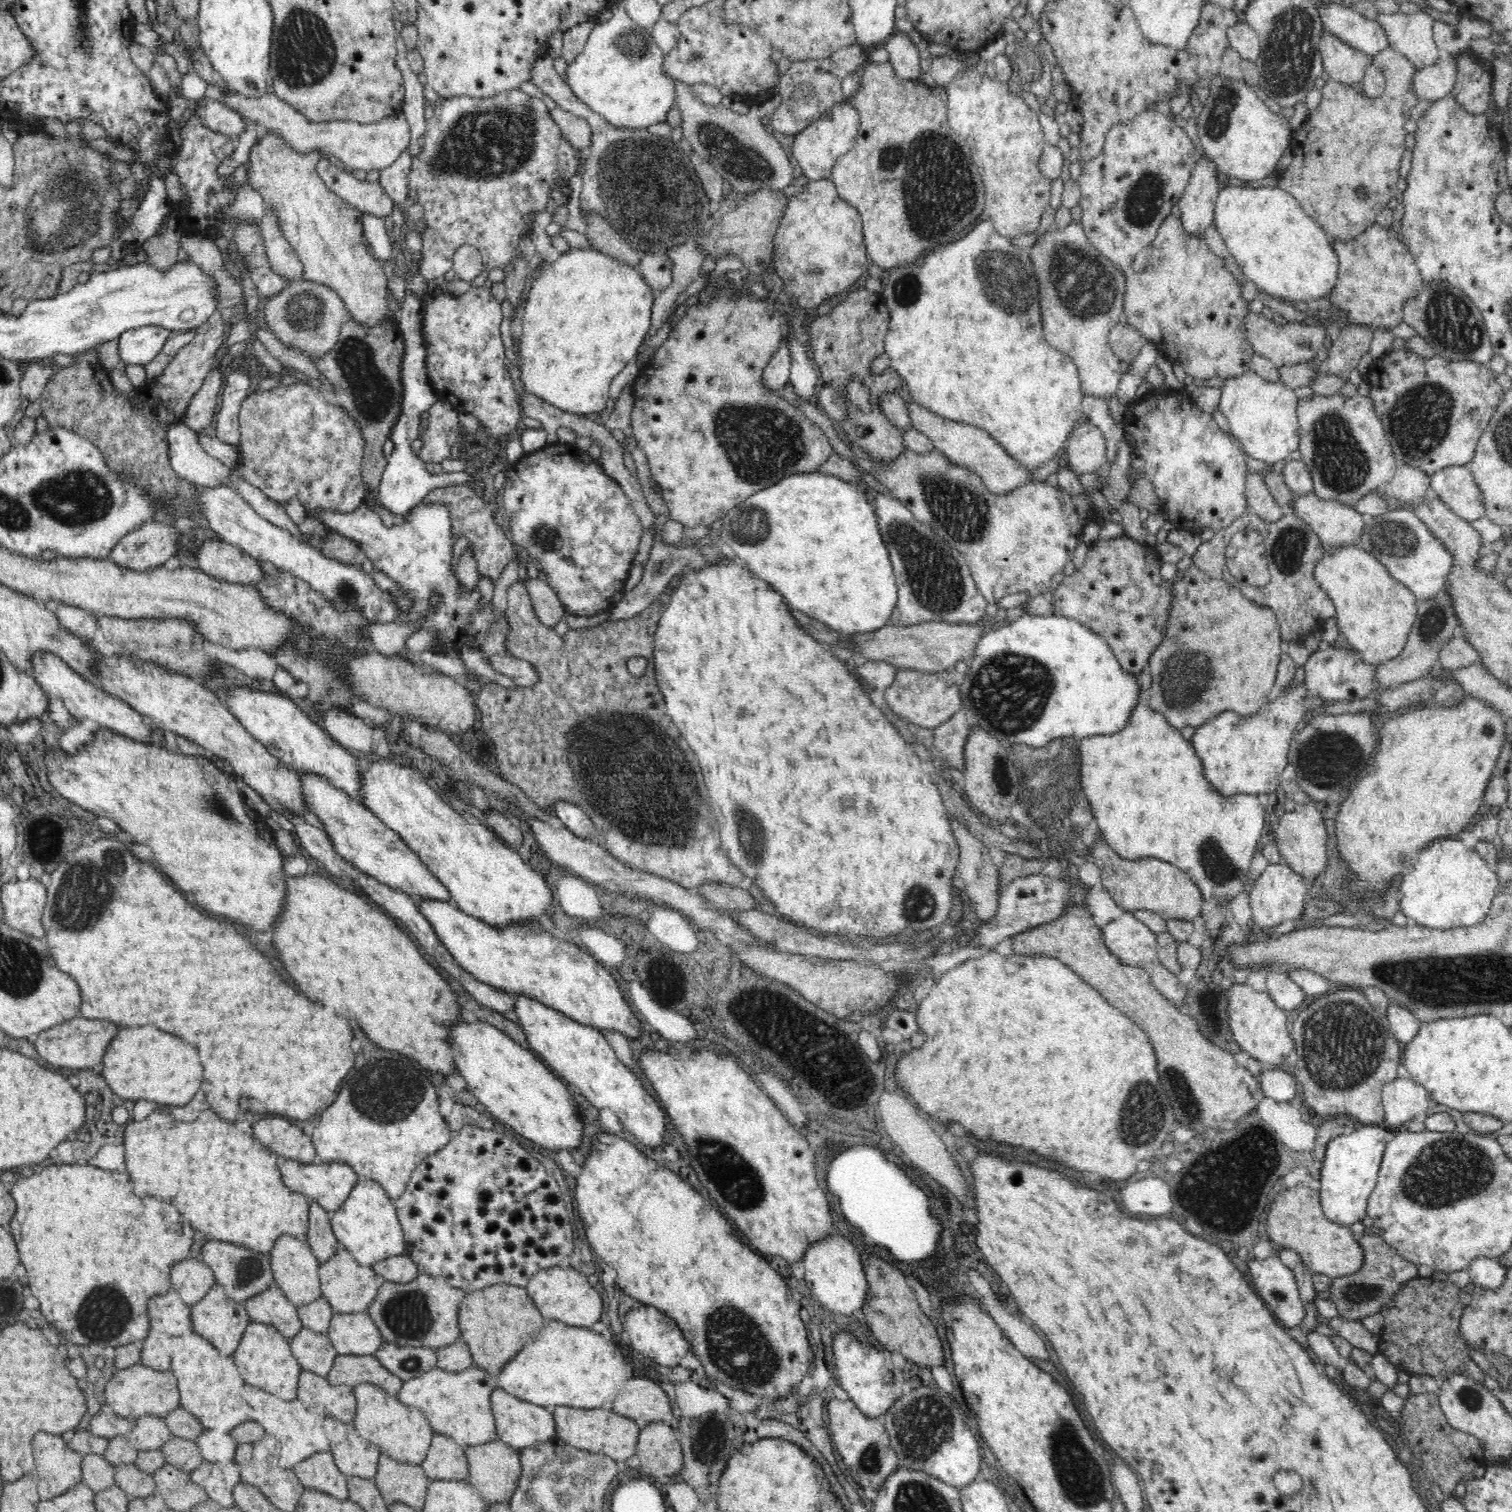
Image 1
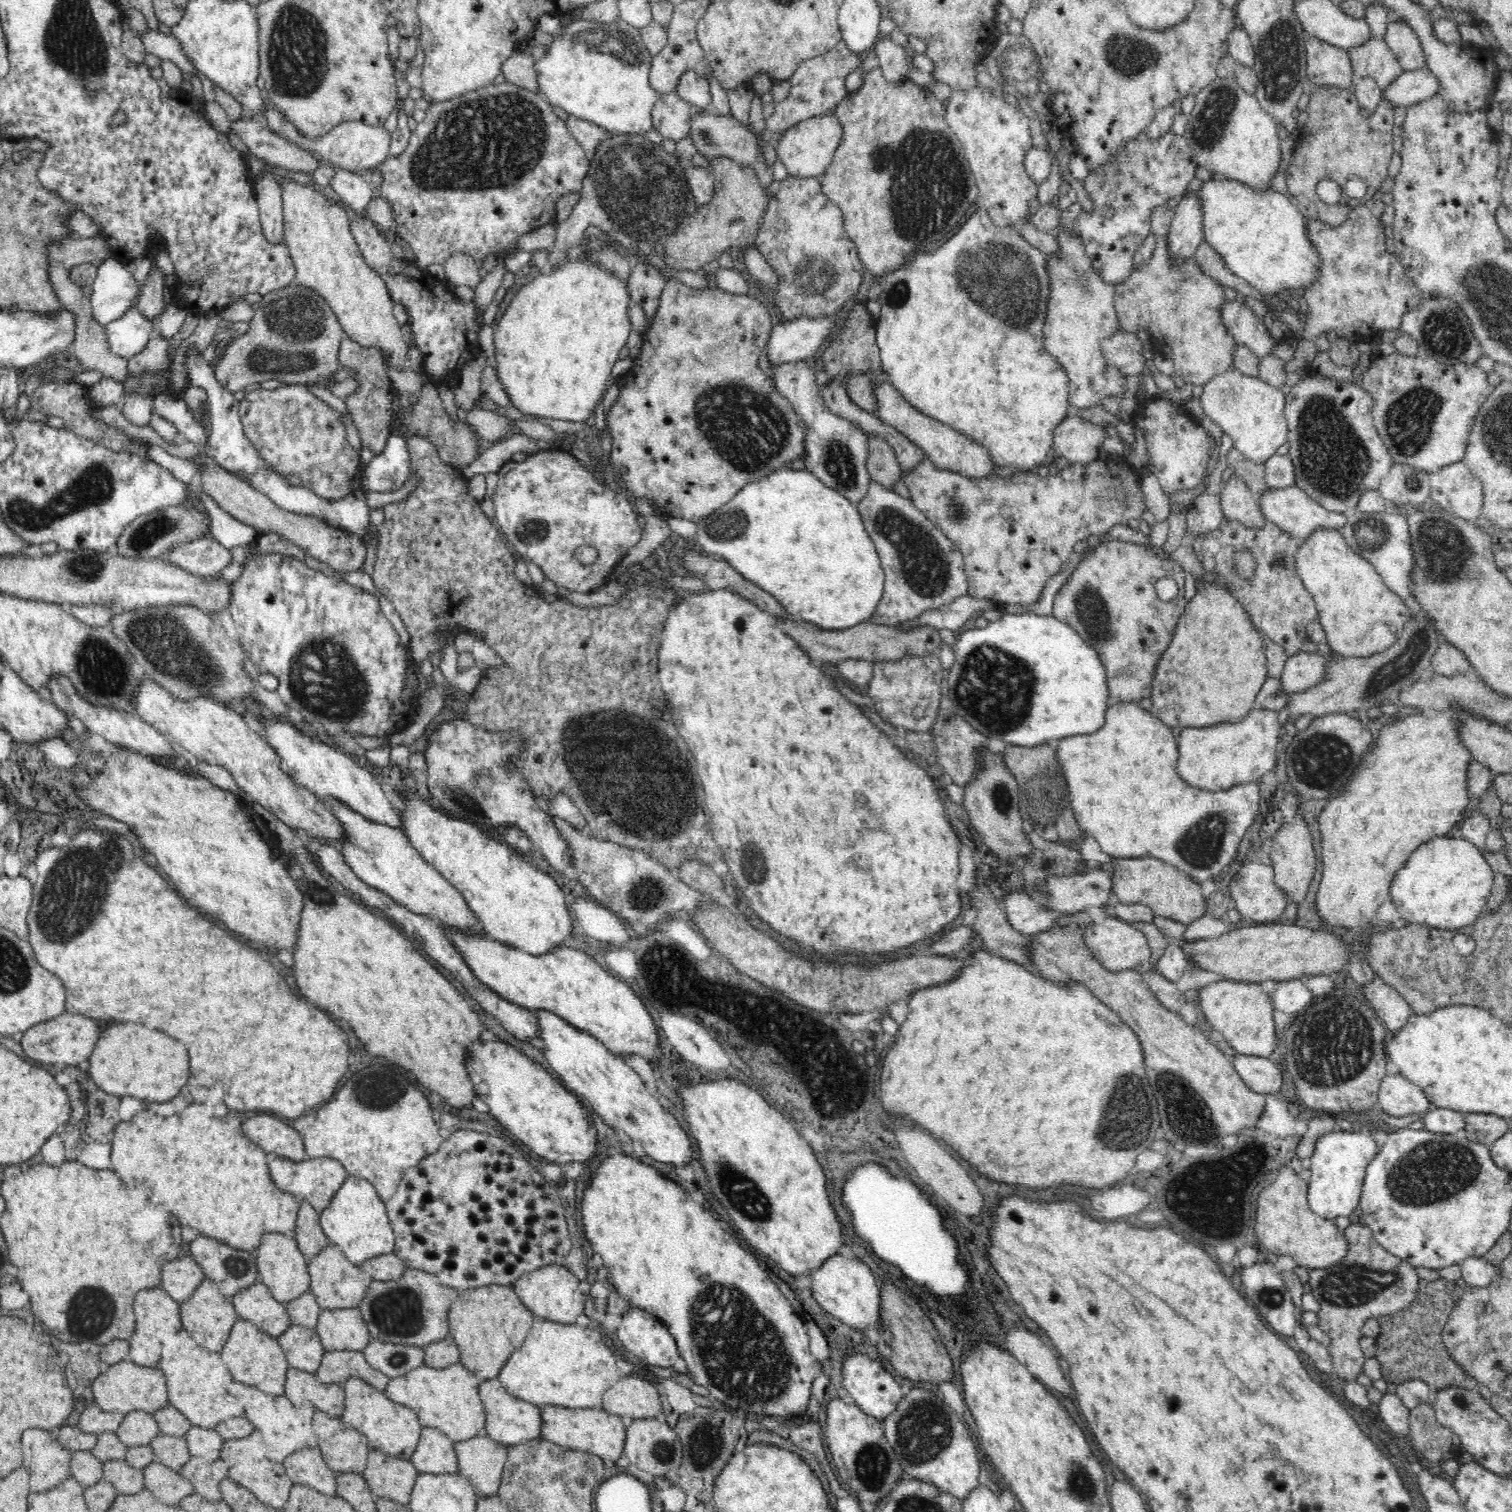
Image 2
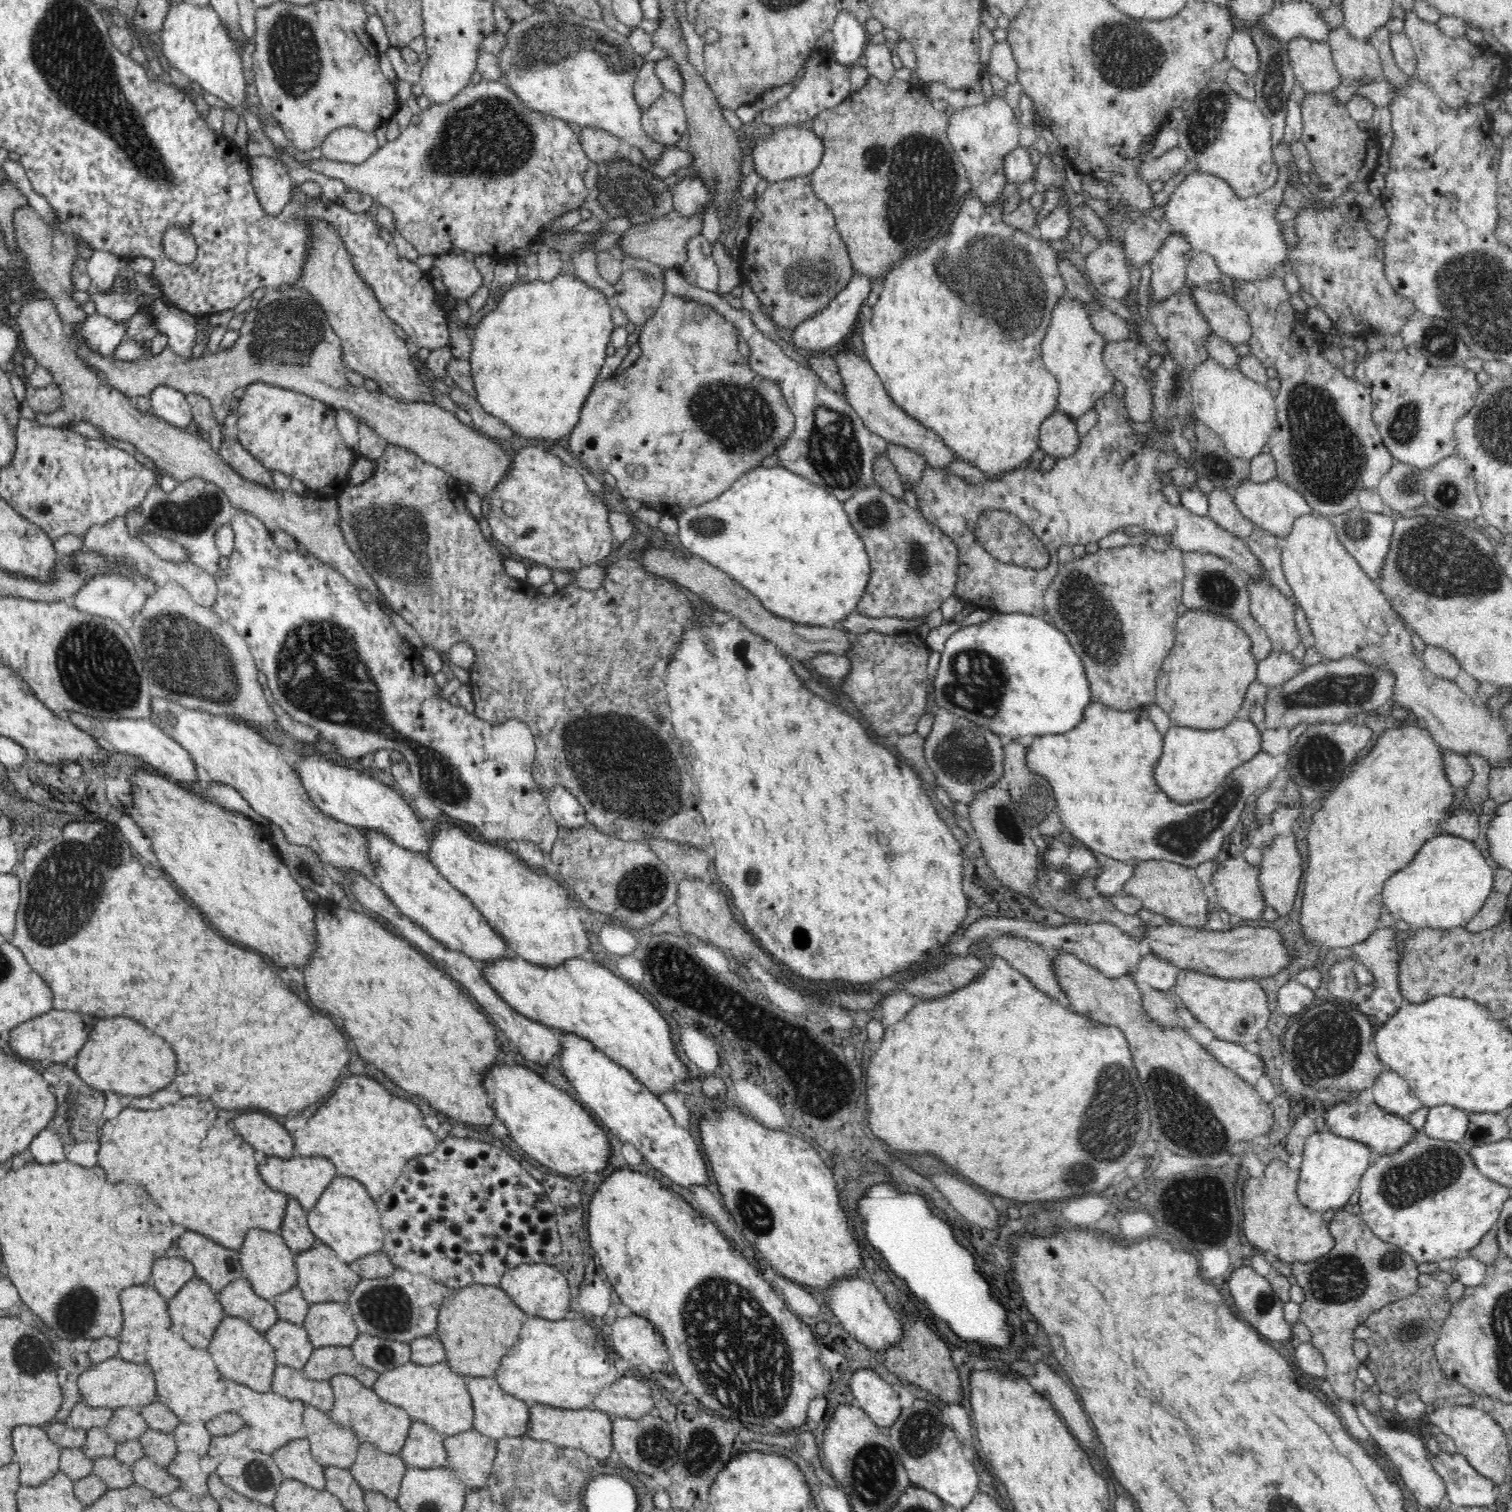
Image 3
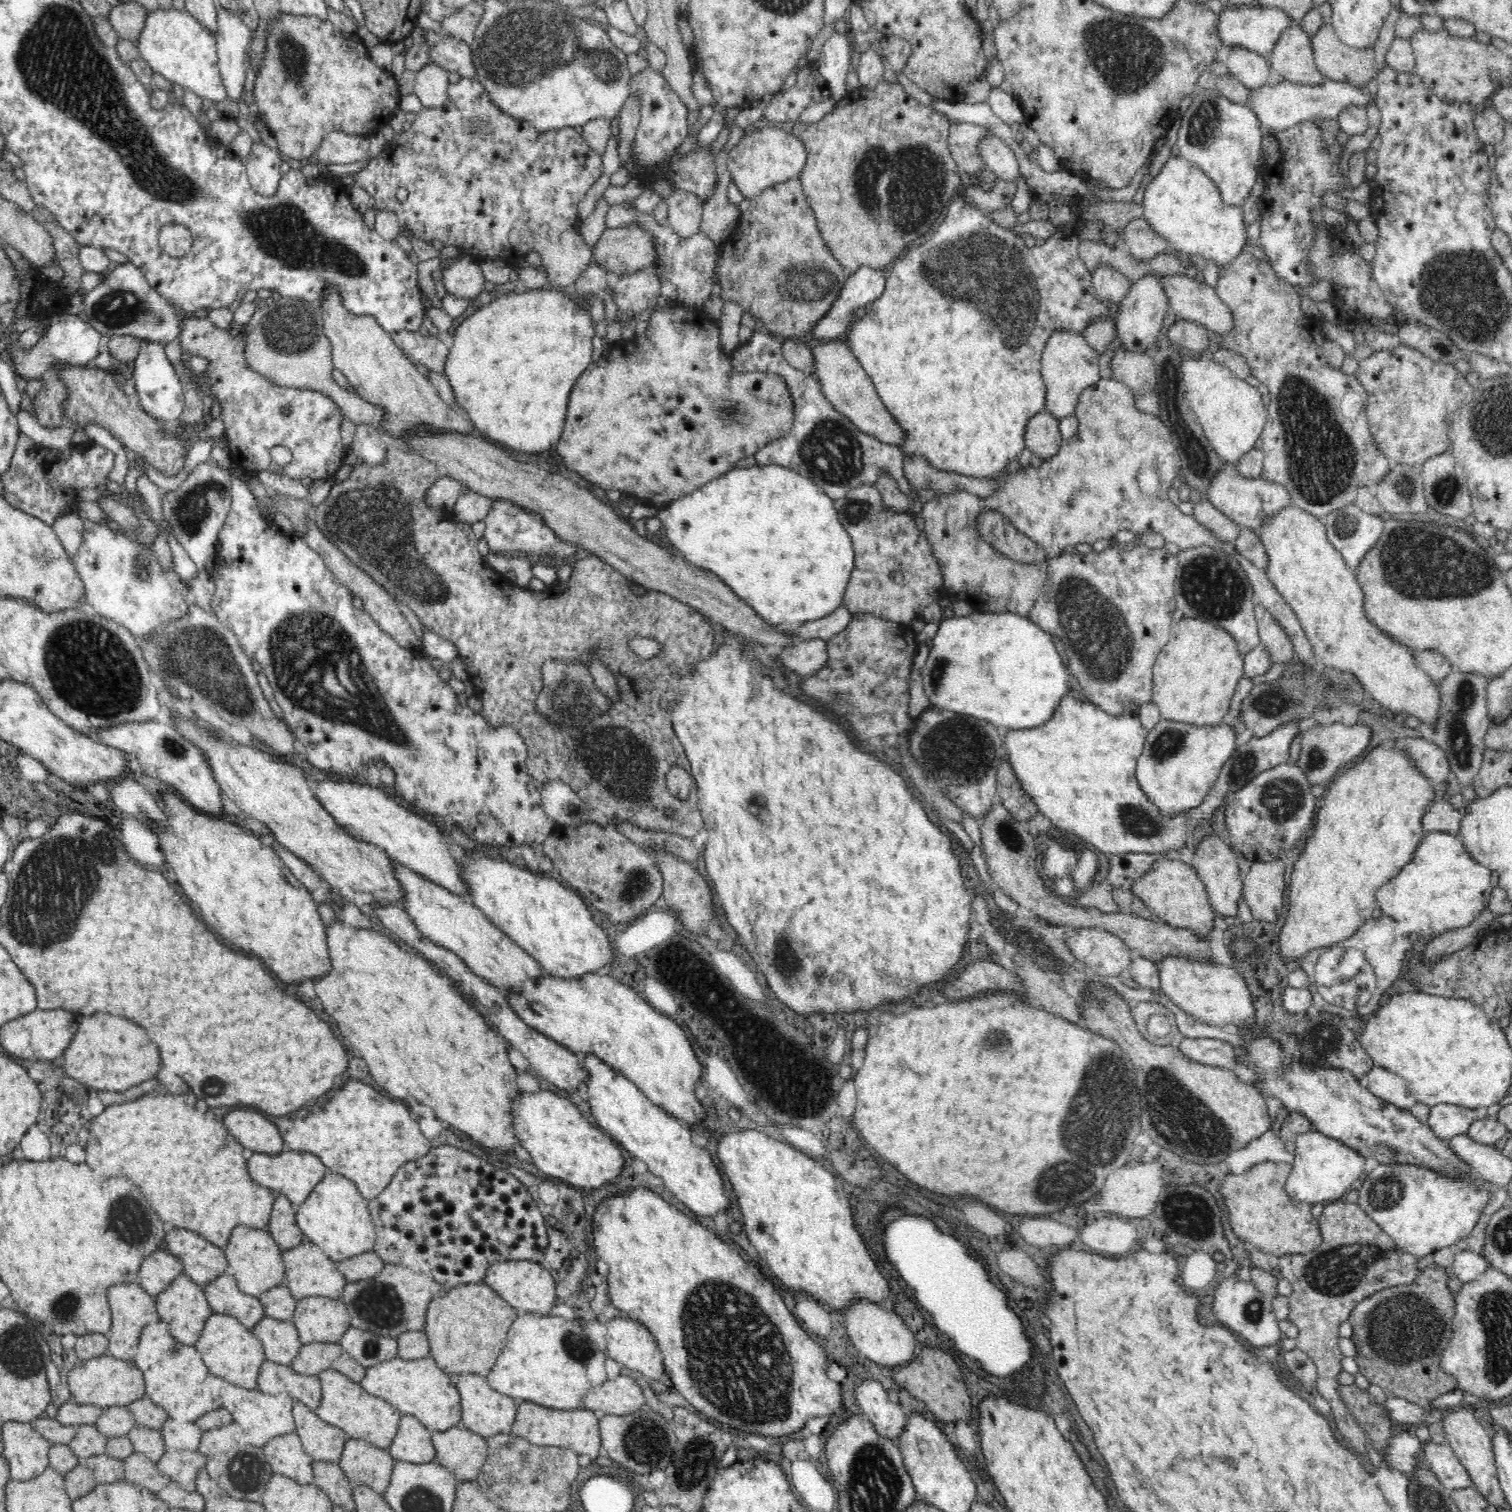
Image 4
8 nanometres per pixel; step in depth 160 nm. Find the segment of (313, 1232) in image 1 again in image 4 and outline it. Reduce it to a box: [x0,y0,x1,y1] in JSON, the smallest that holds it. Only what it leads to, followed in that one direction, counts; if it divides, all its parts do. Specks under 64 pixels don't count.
[267,1194,306,1251]

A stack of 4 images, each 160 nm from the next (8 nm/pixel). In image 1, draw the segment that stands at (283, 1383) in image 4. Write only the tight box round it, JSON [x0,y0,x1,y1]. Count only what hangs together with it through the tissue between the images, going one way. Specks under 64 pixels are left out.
[297,1370,356,1424]

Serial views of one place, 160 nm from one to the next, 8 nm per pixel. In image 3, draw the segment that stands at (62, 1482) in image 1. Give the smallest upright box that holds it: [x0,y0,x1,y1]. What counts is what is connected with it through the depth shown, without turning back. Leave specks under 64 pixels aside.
[12,1425,61,1486]

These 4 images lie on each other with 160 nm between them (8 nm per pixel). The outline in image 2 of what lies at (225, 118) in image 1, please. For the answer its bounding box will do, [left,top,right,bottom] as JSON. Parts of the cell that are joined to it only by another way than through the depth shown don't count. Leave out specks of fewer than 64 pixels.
[230,117,331,175]

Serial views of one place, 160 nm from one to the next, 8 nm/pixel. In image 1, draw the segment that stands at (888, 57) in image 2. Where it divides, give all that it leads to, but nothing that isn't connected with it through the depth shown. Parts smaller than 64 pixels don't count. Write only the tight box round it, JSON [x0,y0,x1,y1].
[882,32,920,80]

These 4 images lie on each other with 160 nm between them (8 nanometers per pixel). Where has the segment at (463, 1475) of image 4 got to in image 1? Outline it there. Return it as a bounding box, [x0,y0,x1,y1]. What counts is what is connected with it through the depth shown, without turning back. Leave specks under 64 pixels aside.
[464,1439,522,1504]

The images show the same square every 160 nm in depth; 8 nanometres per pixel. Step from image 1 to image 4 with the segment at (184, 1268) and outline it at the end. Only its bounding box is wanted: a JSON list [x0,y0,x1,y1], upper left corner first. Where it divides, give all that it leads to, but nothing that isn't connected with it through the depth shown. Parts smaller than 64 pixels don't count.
[137,1247,184,1297]

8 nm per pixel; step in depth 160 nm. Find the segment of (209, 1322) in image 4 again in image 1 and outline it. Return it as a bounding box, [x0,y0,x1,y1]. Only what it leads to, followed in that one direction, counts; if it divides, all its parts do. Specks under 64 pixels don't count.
[230,1321,302,1400]

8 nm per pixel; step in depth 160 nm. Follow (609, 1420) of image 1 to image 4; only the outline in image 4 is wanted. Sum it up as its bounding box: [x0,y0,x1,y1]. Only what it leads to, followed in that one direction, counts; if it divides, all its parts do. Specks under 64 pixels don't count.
[510,1401,601,1458]

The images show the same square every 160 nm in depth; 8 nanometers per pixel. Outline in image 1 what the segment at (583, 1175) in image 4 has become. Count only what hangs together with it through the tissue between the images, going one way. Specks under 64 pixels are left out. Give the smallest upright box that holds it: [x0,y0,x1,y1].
[450,1018,582,1156]

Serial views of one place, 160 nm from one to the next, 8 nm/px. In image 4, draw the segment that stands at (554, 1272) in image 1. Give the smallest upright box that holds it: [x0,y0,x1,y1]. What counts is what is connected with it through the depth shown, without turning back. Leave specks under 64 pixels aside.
[483,1260,559,1316]

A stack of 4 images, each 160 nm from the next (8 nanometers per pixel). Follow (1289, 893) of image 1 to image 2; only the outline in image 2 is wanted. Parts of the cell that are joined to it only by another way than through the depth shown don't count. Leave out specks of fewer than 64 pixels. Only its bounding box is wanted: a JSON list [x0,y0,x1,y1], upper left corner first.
[1229,860,1289,924]

